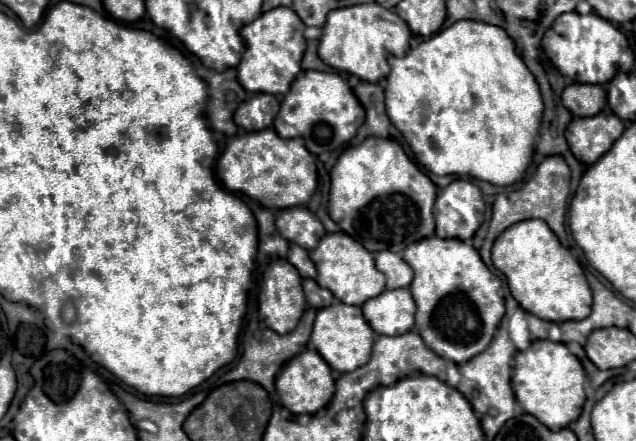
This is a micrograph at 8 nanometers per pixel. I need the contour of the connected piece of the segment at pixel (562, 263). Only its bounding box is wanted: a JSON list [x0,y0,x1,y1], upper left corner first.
[491,219,591,321]

